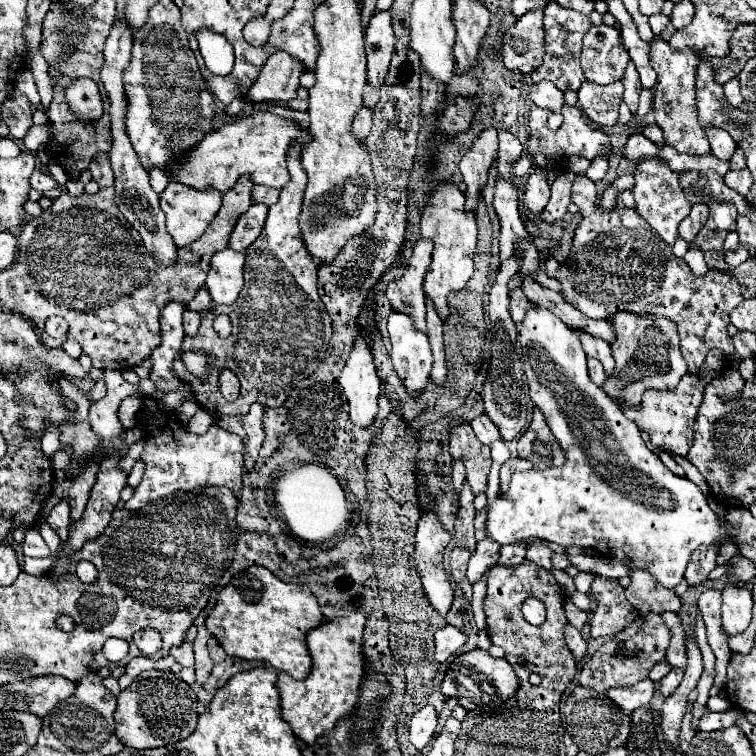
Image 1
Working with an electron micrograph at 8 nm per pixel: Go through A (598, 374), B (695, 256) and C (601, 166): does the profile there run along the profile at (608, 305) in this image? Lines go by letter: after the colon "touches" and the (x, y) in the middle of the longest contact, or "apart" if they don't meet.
A: apart
B: touches (691, 270)
C: touches (589, 178)

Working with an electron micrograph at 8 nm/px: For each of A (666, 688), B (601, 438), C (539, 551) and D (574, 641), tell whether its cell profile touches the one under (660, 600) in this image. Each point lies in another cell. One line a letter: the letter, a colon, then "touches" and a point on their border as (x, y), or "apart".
A: apart
B: touches (654, 576)
C: apart
D: apart

